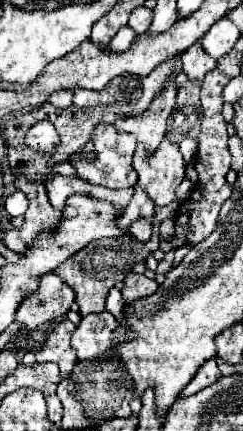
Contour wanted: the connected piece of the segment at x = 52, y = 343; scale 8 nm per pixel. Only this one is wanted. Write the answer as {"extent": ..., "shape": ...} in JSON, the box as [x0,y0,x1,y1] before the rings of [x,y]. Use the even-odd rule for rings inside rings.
{"extent":[35,319,77,377],"shape":[[[69,319],[59,321],[57,327],[47,337],[47,341],[43,343],[43,347],[35,353],[35,359],[41,363],[55,361],[61,369],[61,377],[67,377],[77,363],[77,355],[71,347],[71,341],[69,341],[73,331],[75,331],[75,325]]]}

